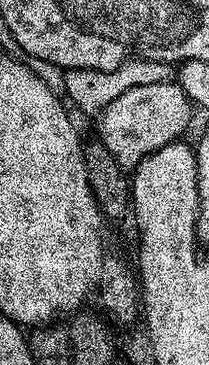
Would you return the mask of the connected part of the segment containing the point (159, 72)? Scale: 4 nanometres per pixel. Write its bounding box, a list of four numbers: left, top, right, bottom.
[24,55,174,116]

